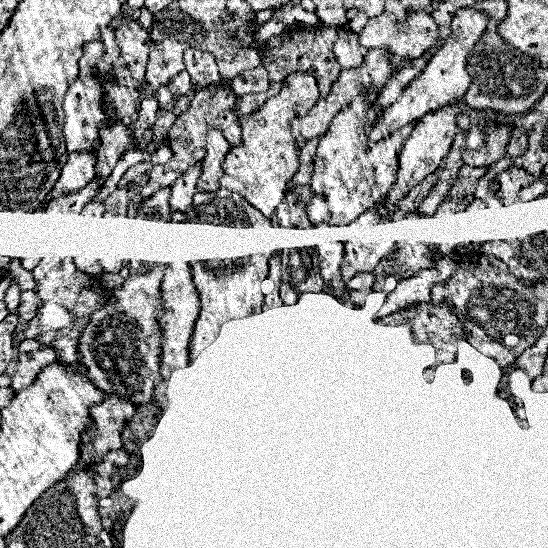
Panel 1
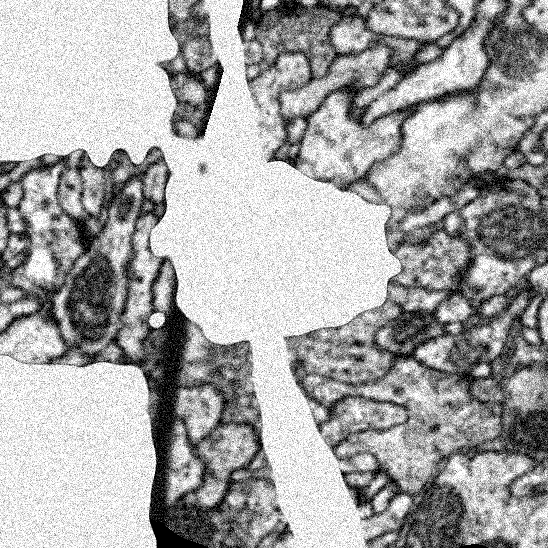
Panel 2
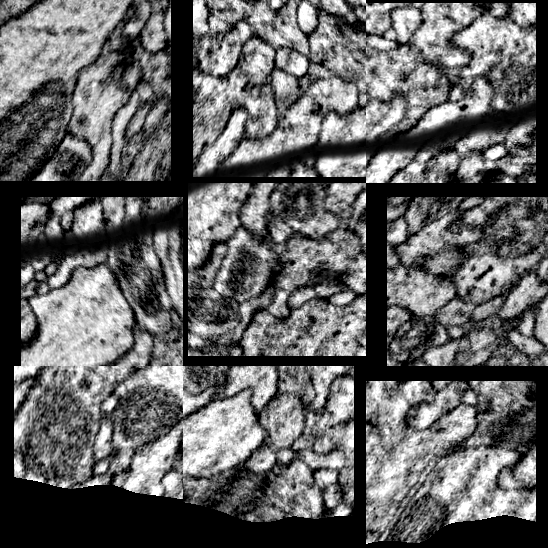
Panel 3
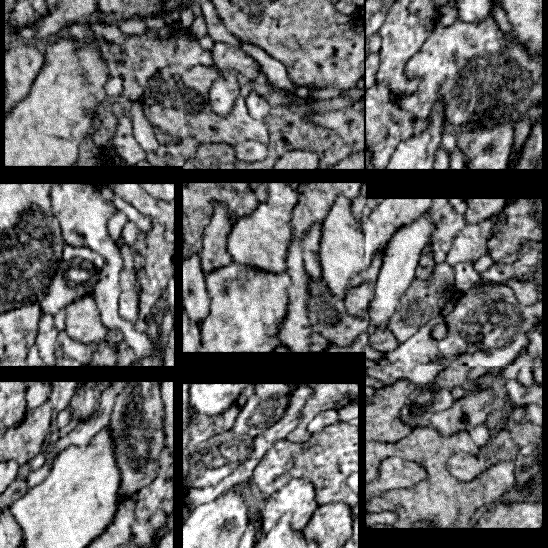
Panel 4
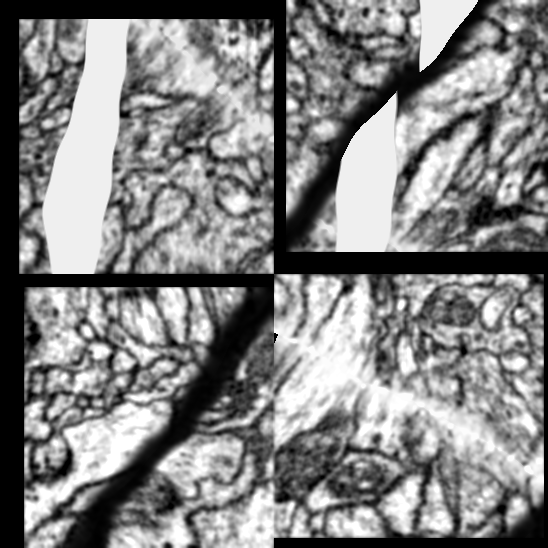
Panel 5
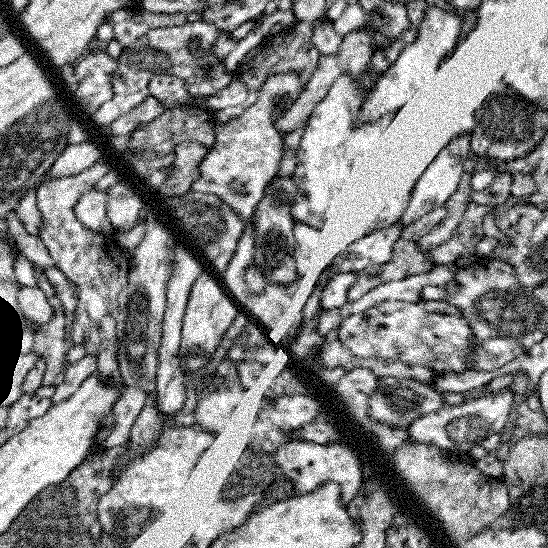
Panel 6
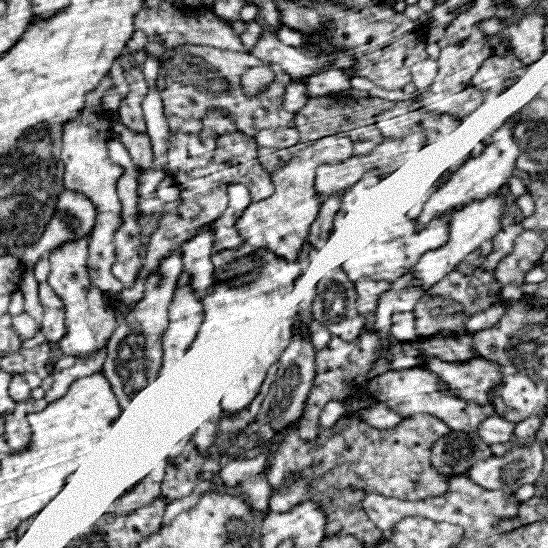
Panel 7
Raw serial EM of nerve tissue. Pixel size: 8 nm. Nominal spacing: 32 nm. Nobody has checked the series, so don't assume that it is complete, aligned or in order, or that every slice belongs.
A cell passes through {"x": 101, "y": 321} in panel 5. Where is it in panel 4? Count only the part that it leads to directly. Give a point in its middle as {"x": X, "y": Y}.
{"x": 48, "y": 335}

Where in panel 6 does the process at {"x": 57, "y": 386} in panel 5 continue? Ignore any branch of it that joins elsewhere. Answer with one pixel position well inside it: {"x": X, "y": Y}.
{"x": 51, "y": 342}

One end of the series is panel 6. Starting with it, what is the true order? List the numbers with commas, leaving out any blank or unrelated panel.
6, 1, 2, 7, 3, 4, 5

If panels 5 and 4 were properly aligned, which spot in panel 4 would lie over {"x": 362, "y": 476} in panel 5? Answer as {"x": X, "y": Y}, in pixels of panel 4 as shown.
{"x": 81, "y": 272}

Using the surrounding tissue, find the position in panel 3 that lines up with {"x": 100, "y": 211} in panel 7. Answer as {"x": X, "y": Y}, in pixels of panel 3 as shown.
{"x": 93, "y": 151}

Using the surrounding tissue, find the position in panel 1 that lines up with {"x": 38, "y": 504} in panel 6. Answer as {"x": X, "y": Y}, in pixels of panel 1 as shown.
{"x": 44, "y": 502}

